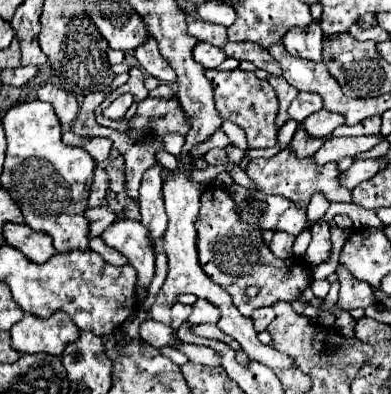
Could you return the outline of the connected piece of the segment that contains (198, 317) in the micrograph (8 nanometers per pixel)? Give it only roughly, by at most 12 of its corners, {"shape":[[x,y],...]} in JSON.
{"shape":[[197,300],[189,316],[191,324],[217,322],[219,310],[207,300]]}

